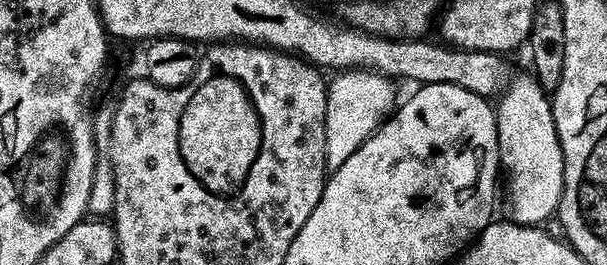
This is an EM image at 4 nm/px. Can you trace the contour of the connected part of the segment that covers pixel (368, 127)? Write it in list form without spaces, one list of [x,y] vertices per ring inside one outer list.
[[[347,69],[328,82],[327,115],[325,116],[325,167],[332,171],[343,167],[351,155],[394,112],[398,104],[397,89],[392,80],[367,69]]]

